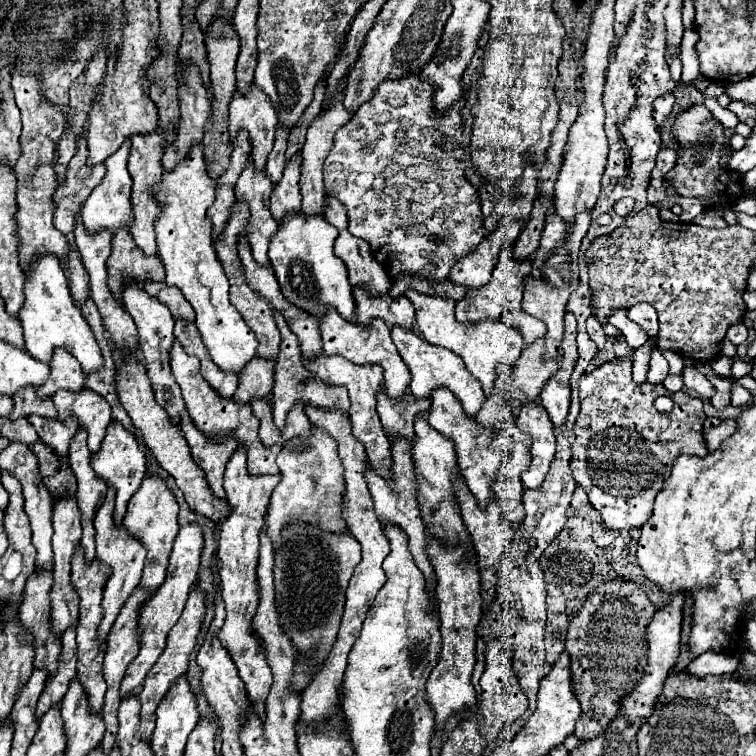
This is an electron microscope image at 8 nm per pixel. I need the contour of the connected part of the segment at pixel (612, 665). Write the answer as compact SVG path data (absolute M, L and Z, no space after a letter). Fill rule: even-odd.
M612 580L612 584L596 588L596 592L582 604L576 618L568 624L566 652L572 660L576 698L582 704L582 714L574 730L580 740L598 736L602 728L616 718L624 694L628 694L642 678L648 656L646 628L654 610L654 604L638 584Z

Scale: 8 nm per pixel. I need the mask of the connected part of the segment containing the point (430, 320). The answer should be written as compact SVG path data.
M408 290L404 296L412 302L412 306L416 310L416 326L424 334L424 338L430 344L444 346L444 348L452 350L454 354L458 354L464 360L470 374L474 374L482 382L486 396L492 392L498 364L506 362L506 364L514 366L516 360L520 358L524 342L522 342L520 332L516 332L516 328L508 328L508 324L500 324L498 320L480 320L478 324L460 324L454 316L454 300L448 300L442 296L440 298L424 296L424 294L412 292L412 290Z

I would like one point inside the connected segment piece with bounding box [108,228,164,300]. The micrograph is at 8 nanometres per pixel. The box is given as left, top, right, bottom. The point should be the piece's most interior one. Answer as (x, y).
(126, 261)

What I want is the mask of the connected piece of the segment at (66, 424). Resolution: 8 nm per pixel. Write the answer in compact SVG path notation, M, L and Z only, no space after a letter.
M68 418L68 420L44 420L42 426L42 440L44 444L48 444L58 456L68 456L68 444L72 440L72 436L78 430L78 420L76 418Z

